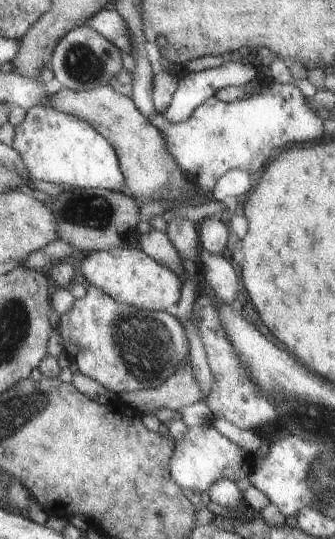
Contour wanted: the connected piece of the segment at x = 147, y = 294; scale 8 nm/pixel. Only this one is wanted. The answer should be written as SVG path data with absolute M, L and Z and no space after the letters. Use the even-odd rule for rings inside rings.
M113 247L109 251L97 251L89 255L79 269L79 275L85 283L101 287L109 295L113 295L117 301L139 307L145 311L153 309L169 309L171 305L179 303L181 289L183 289L183 277L159 263L157 259L149 257L141 247Z

